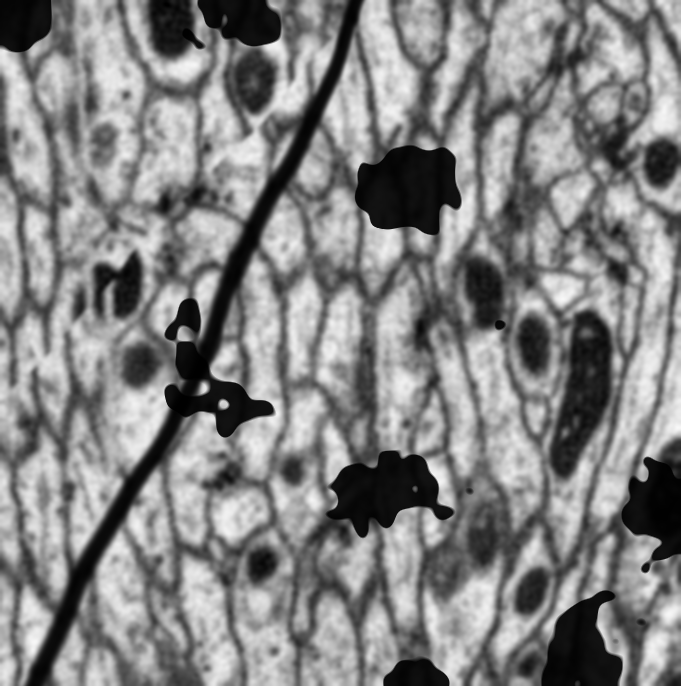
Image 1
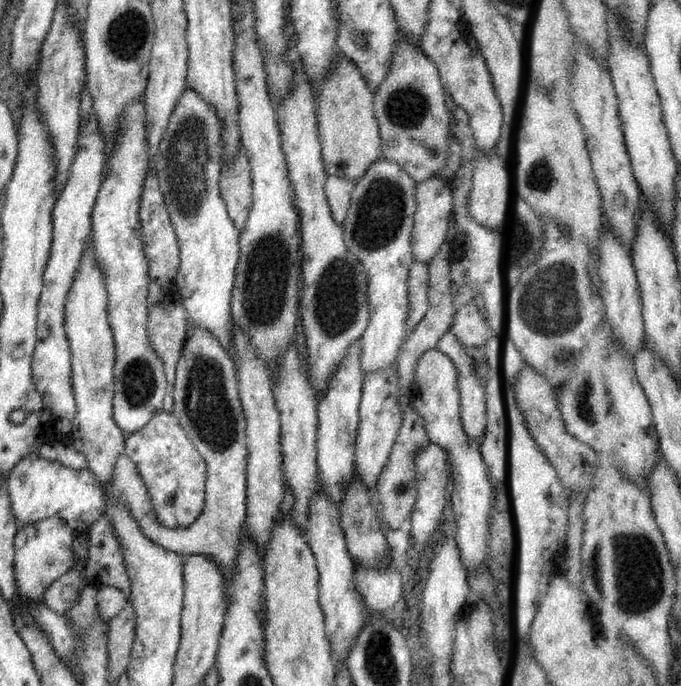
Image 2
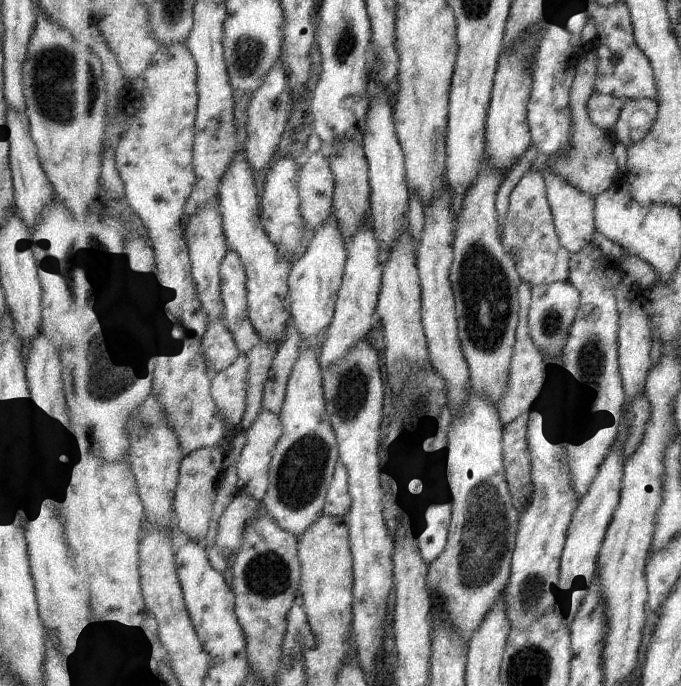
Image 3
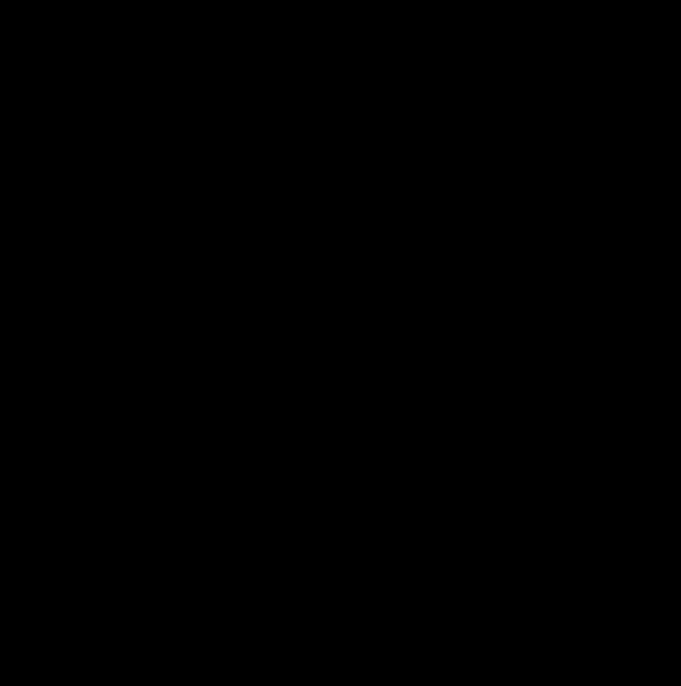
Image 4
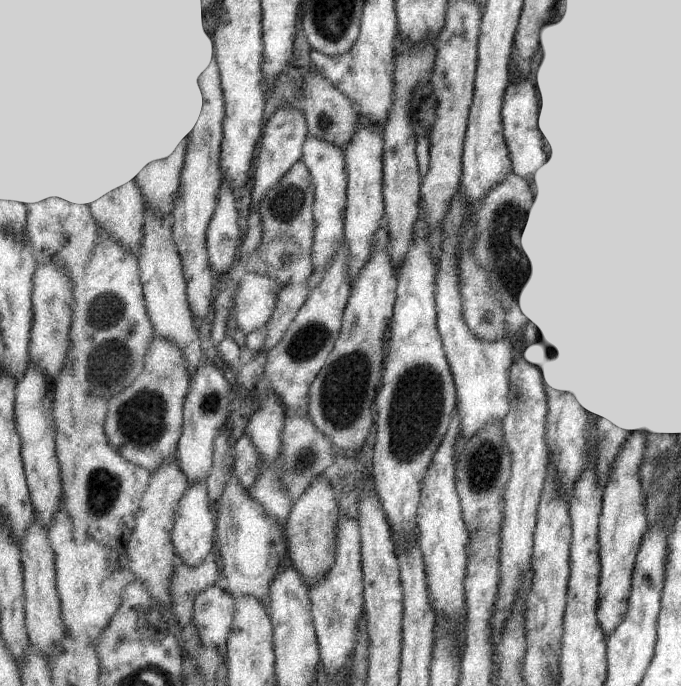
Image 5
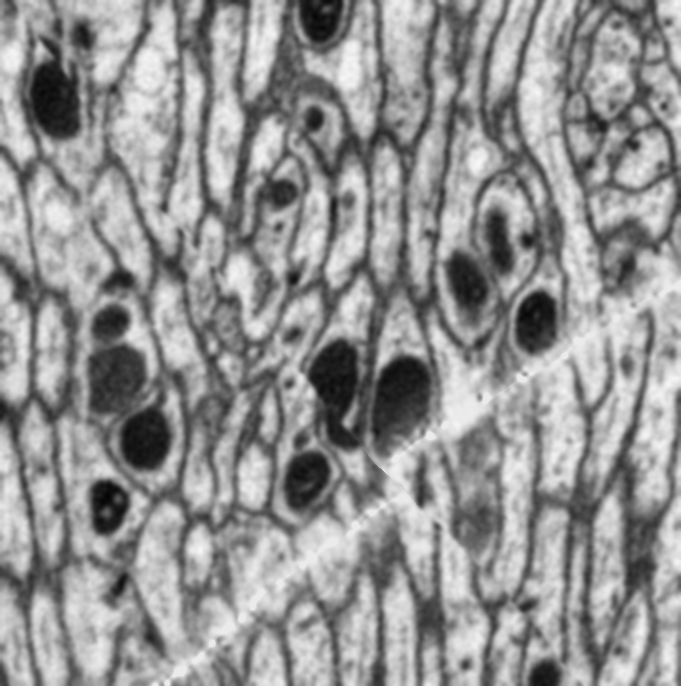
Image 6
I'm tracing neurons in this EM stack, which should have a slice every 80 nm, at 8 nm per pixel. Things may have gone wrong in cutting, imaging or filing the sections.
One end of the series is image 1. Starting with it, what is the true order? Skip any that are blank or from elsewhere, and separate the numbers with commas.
1, 3, 2, 6, 5

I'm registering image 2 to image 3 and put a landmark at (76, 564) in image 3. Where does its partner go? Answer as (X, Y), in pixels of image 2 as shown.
(567, 97)

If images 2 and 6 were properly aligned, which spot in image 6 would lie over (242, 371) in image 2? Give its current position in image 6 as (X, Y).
(433, 320)

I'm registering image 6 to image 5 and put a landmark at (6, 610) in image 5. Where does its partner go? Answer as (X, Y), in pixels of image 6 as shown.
(9, 625)

